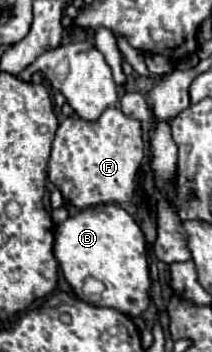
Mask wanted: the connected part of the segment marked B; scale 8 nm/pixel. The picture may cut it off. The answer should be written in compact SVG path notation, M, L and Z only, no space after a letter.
M94 205L82 209L76 215L70 215L64 223L58 225L54 255L60 263L64 279L80 299L84 299L84 279L96 277L106 285L100 307L112 307L128 317L136 317L150 303L150 275L144 241L146 239L142 229L120 205Z

